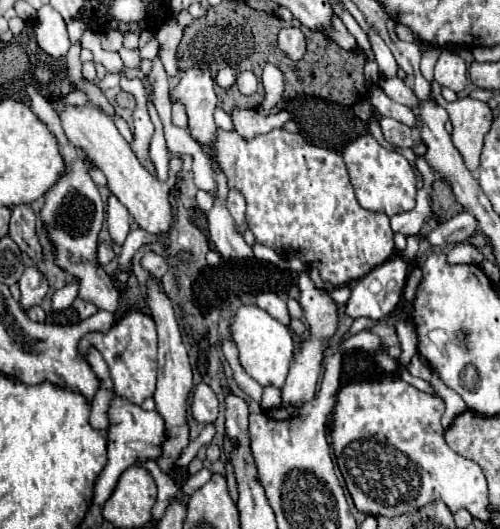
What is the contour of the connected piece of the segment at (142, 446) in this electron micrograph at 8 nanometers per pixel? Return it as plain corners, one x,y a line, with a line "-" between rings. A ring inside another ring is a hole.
116,393
110,399
108,421
110,421
110,425
108,425
108,461
94,485
94,503
96,505
104,505
108,501
108,497
112,495
112,491
116,487
120,473
126,467
134,465
136,459
160,457
162,443
166,441
166,425
164,425
162,415
158,415
158,411
144,411
140,405
134,405

